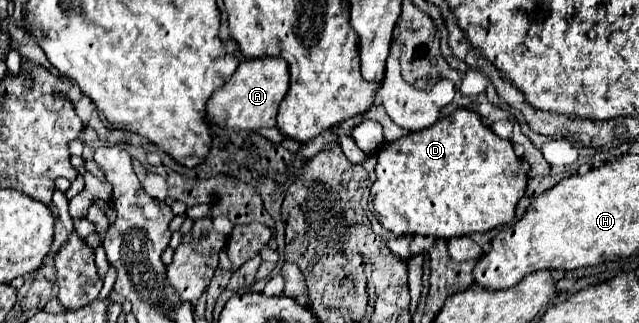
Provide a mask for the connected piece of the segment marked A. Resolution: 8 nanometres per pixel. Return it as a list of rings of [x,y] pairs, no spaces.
[[[247,59],[241,61],[233,77],[211,95],[207,101],[207,117],[213,125],[227,129],[259,131],[263,127],[275,127],[277,109],[285,91],[289,91],[289,67],[283,59]]]

